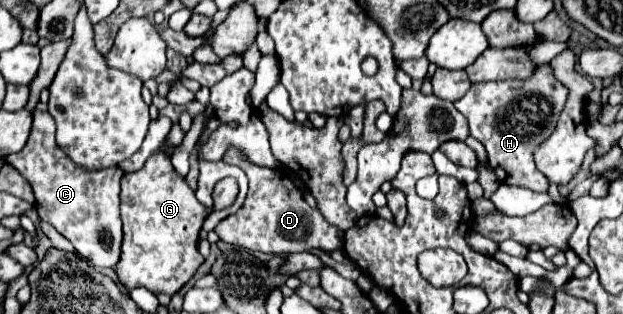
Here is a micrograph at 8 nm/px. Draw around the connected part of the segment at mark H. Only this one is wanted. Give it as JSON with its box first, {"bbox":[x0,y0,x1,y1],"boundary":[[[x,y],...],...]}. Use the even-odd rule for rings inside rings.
{"bbox":[454,66,566,192],"boundary":[[[538,66],[530,80],[506,80],[472,83],[468,94],[454,102],[456,110],[466,116],[470,136],[480,140],[488,152],[488,164],[504,184],[522,186],[534,192],[548,190],[548,178],[534,166],[534,146],[544,142],[566,104],[564,86],[550,74],[550,66]]]}

